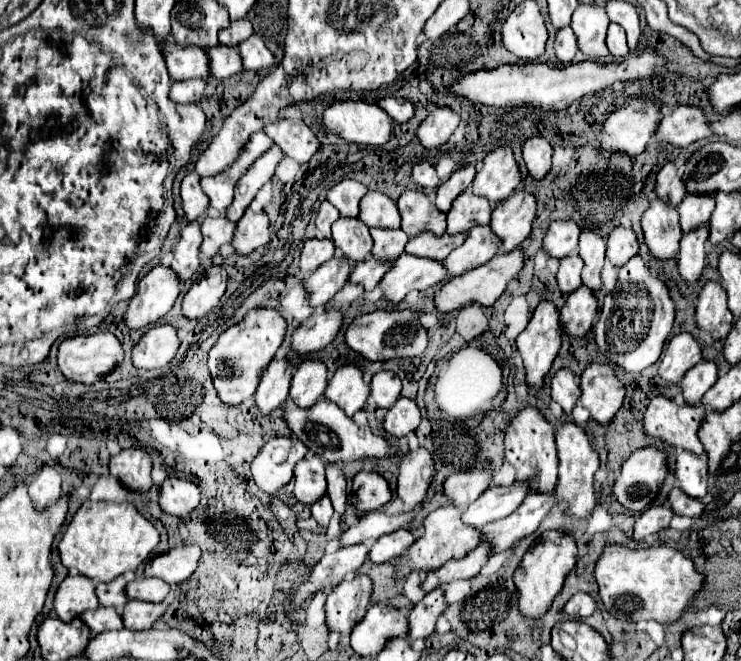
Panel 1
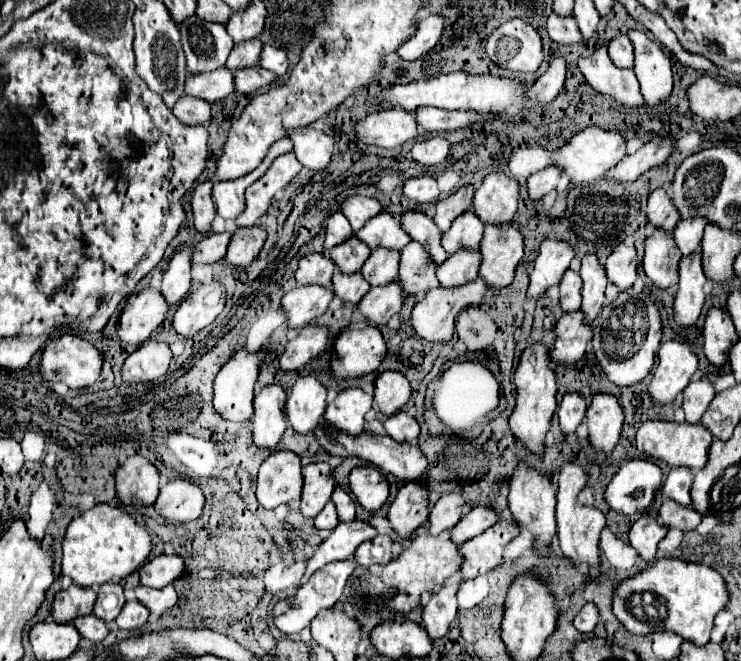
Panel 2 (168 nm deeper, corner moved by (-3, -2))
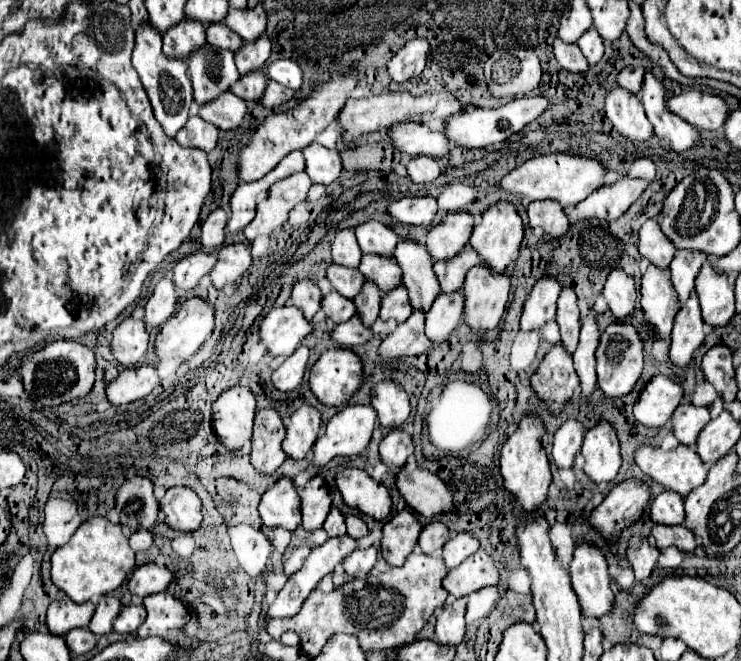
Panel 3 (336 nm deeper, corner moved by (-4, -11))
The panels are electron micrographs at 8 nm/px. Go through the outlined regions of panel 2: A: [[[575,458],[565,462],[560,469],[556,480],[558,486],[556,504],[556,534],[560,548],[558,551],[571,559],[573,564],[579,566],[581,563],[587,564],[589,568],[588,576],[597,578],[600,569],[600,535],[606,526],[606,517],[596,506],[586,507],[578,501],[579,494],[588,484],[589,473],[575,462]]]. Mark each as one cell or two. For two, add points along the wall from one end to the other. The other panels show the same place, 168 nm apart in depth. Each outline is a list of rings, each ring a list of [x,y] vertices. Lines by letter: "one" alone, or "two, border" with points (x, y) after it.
A: one

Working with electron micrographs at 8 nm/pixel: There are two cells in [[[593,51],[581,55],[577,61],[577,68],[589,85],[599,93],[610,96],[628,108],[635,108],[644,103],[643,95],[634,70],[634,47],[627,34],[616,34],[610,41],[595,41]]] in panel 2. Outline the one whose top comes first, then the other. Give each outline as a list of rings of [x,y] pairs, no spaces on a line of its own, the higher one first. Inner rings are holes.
[[[616,34],[607,44],[609,58],[613,64],[622,68],[634,67],[634,47],[627,34]]]
[[[602,41],[593,43],[593,51],[581,55],[577,68],[589,85],[599,93],[610,96],[628,108],[644,103],[640,86],[632,68],[617,67],[609,58],[608,44]]]

